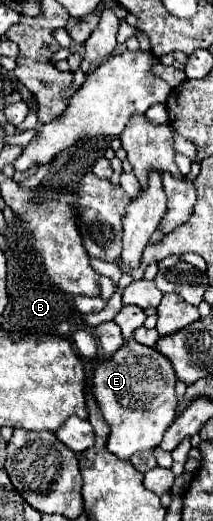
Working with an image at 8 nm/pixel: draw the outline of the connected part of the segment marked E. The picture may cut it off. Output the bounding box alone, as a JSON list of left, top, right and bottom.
[92,339,176,459]

